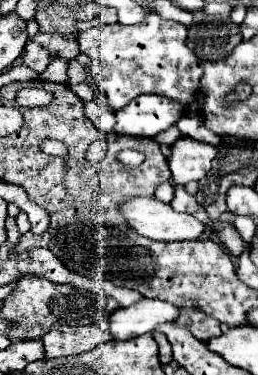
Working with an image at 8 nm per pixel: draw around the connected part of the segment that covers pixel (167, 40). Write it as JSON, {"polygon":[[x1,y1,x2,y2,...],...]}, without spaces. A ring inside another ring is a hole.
{"polygon":[[147,17,139,25,103,25,103,27,93,27,77,35,79,49,91,59,89,75,91,79,103,87,103,91,109,97,109,107,113,111,123,109,131,99,143,93,157,93,165,95,171,99,179,99,185,105,189,105,199,89,199,79,203,75,203,69,199,65,197,55,187,47,187,27,177,23,177,21,163,21,161,17]]}

